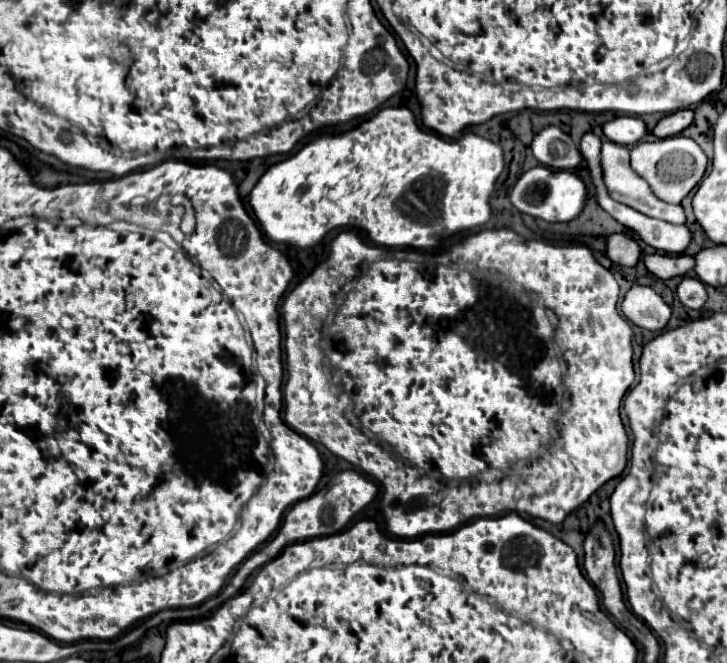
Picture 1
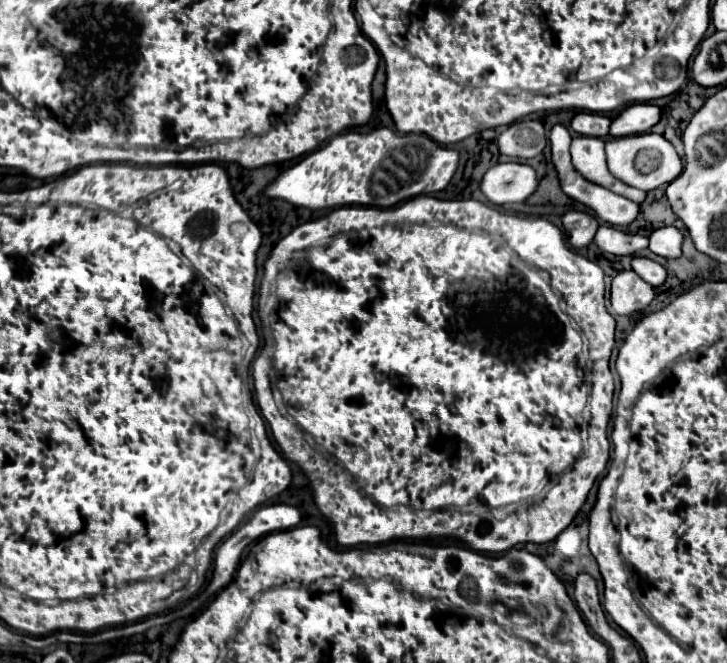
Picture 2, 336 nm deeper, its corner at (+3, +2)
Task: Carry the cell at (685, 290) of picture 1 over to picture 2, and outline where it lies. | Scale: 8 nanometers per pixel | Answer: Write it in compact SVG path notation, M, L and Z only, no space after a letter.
M635 257L631 265L633 265L633 271L653 287L659 287L667 281L667 269L647 257Z

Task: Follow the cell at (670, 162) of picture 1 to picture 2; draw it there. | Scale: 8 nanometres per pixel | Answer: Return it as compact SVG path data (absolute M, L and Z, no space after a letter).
M657 133L609 139L605 143L605 151L607 151L609 171L619 181L643 191L653 191L653 189L659 189L661 185L669 185L683 171L683 163L675 147L663 135L657 135Z

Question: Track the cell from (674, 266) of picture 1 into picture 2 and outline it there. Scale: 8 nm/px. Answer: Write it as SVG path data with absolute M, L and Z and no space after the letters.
M599 227L595 235L595 243L599 249L613 253L613 255L629 255L635 257L641 251L649 247L649 239L641 235L629 235L623 231L617 231L615 227Z

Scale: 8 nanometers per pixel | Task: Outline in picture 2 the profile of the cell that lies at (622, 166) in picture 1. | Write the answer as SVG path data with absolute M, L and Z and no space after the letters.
M575 135L573 143L571 143L571 157L573 157L575 169L585 179L619 193L619 195L635 201L637 205L641 205L645 201L645 191L629 187L609 173L607 163L605 163L605 143L603 143L603 139Z

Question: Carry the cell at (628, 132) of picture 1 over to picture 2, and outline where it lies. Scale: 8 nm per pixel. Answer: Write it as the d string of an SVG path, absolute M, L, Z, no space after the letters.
M577 113L571 121L571 129L579 135L607 137L611 129L611 119L599 113Z

